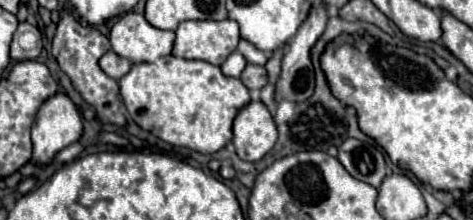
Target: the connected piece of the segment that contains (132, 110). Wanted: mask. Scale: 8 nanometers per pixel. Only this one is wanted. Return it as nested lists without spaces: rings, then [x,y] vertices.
[[[164,56],[150,64],[134,64],[132,72],[128,72],[124,80],[120,80],[120,94],[130,118],[142,130],[152,132],[172,146],[190,148],[200,154],[214,154],[232,140],[232,122],[236,114],[250,102],[250,92],[238,78],[226,78],[218,66],[212,66],[208,62],[176,56]]]

